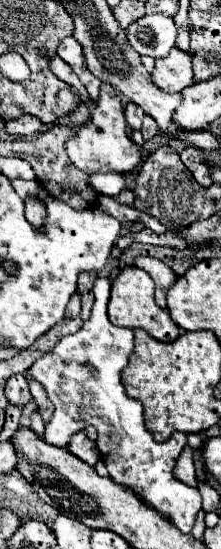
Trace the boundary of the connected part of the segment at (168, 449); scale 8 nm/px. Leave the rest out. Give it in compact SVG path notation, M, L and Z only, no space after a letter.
M97 278L95 286L93 286L93 294L95 294L95 304L91 308L91 316L89 320L83 322L83 328L77 334L69 334L65 336L55 348L53 352L41 356L25 374L25 378L39 382L47 394L49 400L55 406L53 418L45 426L43 440L51 446L57 448L67 448L71 442L71 436L85 430L89 424L97 429L96 444L101 452L103 462L107 464L109 476L117 482L123 484L127 488L131 488L147 506L151 506L153 510L157 510L161 516L169 516L169 520L173 522L173 526L177 526L181 532L191 532L193 524L195 524L195 516L201 510L201 494L197 488L191 488L183 482L179 482L173 476L173 468L175 468L175 460L179 458L181 450L187 444L187 434L183 432L174 432L165 442L155 442L153 436L145 430L143 424L143 408L137 400L129 398L123 390L121 384L121 370L123 366L127 366L129 354L133 352L133 332L129 328L117 328L109 322L107 314L107 305L110 300L111 282L109 278Z

